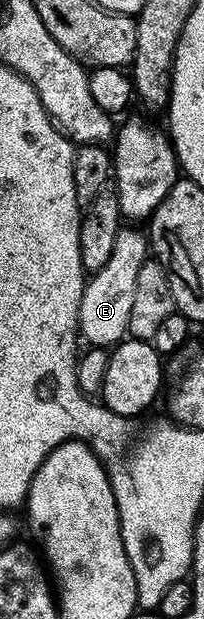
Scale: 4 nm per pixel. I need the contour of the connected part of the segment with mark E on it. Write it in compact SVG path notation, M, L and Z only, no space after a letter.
M136 226L121 227L116 234L110 260L86 280L83 297L80 299L78 332L90 346L113 347L128 334L132 303L135 301L136 278L149 257L148 236L133 227Z

